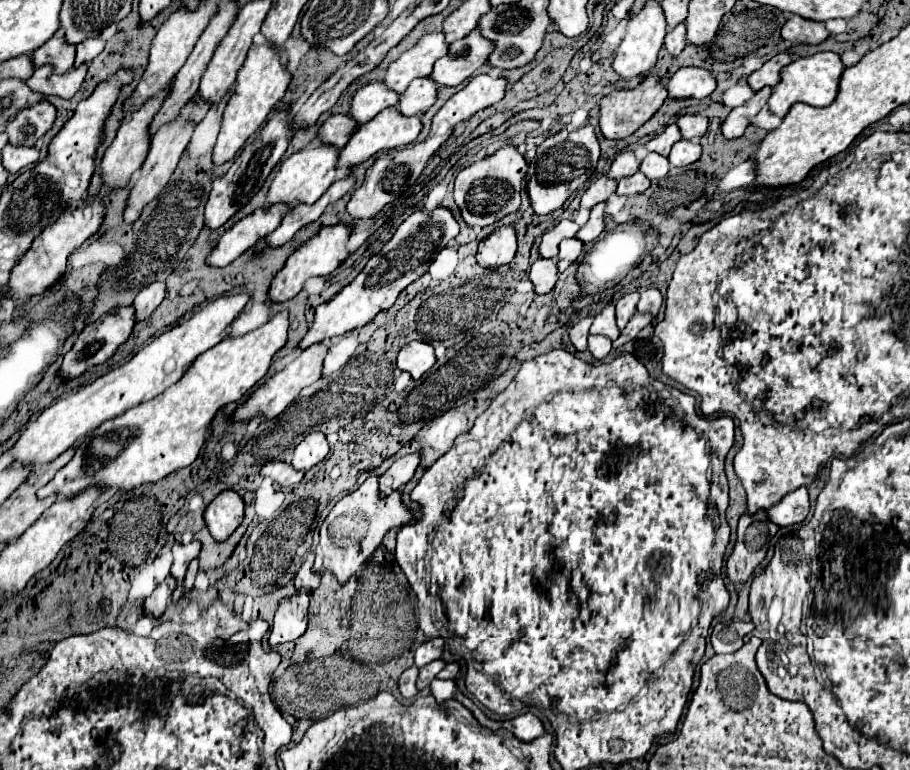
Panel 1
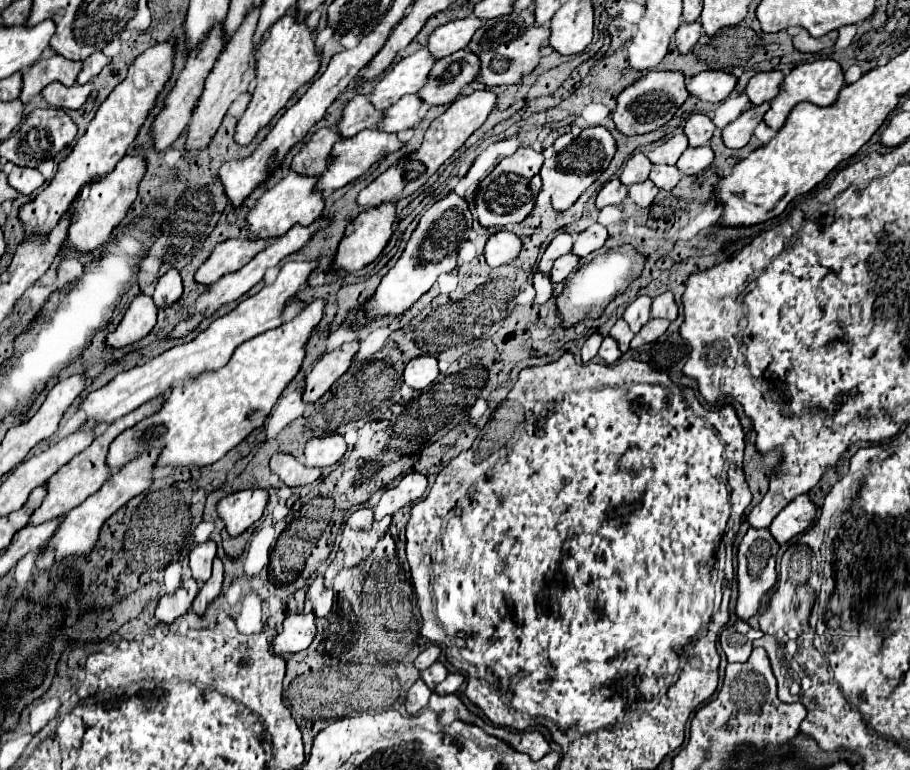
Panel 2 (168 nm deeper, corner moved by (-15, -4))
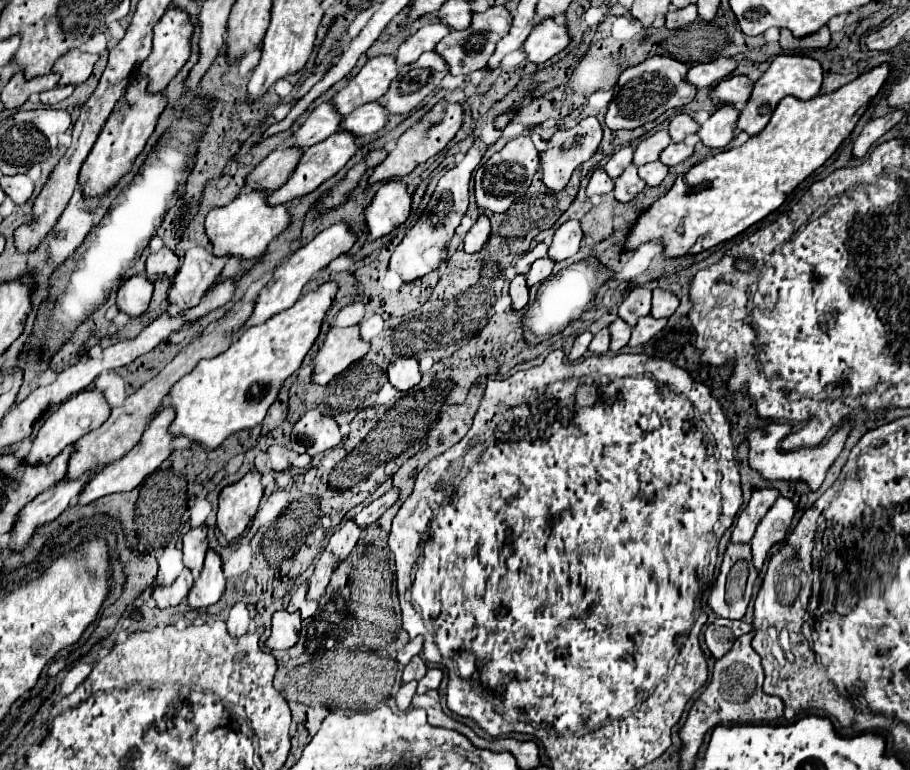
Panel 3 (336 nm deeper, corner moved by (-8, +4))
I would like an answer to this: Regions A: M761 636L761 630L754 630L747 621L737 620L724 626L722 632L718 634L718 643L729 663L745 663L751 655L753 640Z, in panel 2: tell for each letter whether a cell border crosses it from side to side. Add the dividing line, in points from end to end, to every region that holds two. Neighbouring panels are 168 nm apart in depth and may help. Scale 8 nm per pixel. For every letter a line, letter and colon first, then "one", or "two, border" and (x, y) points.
A: one

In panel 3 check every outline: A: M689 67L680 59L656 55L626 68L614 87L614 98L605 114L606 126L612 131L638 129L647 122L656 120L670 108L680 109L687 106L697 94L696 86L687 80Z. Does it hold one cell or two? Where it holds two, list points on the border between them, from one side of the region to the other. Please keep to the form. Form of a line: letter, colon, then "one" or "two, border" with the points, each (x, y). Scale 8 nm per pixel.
A: one

